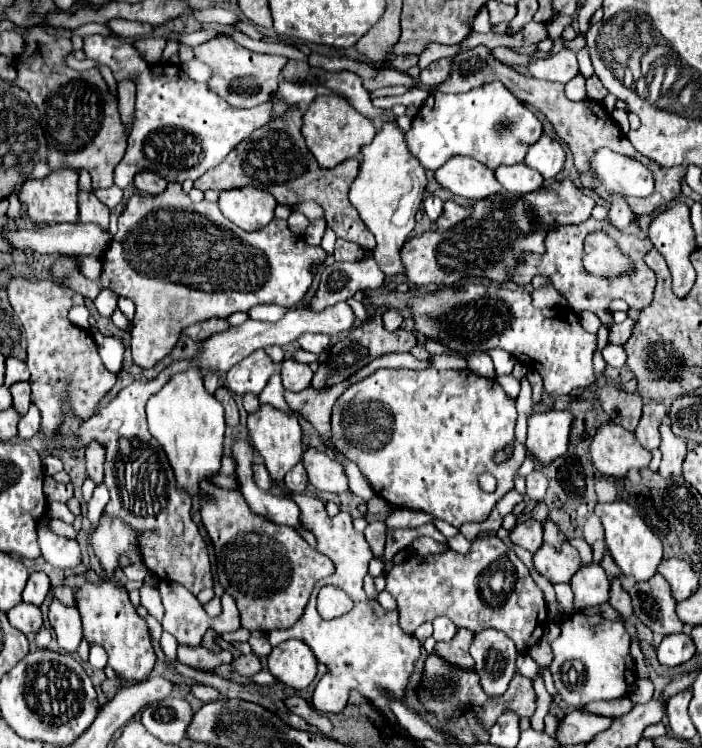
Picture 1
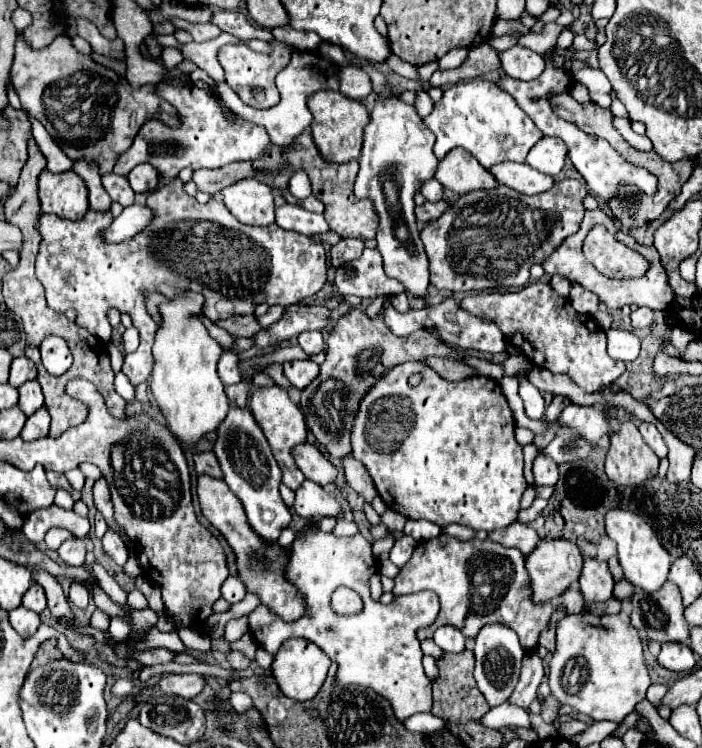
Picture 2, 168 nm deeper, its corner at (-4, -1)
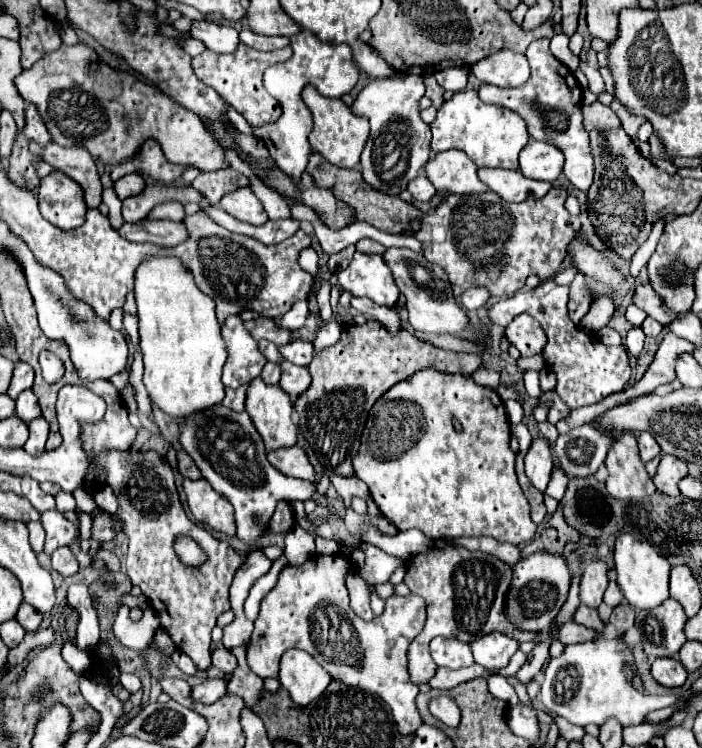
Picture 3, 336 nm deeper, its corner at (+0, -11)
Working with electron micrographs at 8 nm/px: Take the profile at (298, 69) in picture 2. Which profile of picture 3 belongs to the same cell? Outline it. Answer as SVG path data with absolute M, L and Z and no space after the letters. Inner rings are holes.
M301 31L299 35L293 35L291 49L293 49L293 57L289 61L271 65L265 71L265 89L269 91L269 95L273 95L279 101L283 115L271 125L253 129L253 133L257 139L265 141L275 165L281 167L281 171L285 171L291 179L301 179L301 173L305 171L307 161L313 153L311 145L307 141L307 137L313 129L313 119L311 119L311 111L305 107L305 103L301 99L303 87L307 83L311 83L327 97L341 97L343 93L349 93L355 87L355 83L359 79L359 69L353 61L353 53L351 53L349 45L323 43L311 31Z

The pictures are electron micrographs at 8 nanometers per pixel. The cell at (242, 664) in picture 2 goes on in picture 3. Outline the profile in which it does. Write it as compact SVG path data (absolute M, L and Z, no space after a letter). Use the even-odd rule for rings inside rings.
M217 647L217 649L211 651L211 665L221 669L225 675L231 675L233 669L237 667L237 659L235 659L235 655L229 649Z

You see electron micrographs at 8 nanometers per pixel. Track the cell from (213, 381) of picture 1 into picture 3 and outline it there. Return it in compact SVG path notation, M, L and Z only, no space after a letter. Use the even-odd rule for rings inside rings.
M231 315L223 323L223 339L227 343L227 363L223 367L223 385L237 389L257 375L261 375L263 365L267 359L257 347L257 341L249 335L249 331L243 327L243 321L237 315Z

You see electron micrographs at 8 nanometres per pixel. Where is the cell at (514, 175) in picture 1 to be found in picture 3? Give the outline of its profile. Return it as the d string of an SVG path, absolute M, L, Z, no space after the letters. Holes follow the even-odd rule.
M481 167L479 179L501 199L511 203L521 203L525 199L541 199L551 189L551 183L547 181L535 181L525 177L521 171L509 171L509 169Z

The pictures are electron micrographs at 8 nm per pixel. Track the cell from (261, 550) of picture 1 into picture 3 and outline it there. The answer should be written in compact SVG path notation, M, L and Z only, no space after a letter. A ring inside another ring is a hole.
M185 479L183 489L187 495L187 505L199 523L223 531L227 535L235 535L231 503L227 503L223 495L217 495L205 479Z

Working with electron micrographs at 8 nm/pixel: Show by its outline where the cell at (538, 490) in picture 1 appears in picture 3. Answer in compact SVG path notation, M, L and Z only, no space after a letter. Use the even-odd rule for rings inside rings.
M533 439L527 455L525 455L525 475L533 483L535 489L545 491L549 483L549 471L553 469L553 455L547 439Z

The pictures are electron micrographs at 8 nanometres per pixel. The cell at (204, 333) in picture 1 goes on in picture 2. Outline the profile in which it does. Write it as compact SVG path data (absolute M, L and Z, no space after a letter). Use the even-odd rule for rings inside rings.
M235 315L229 317L227 321L217 321L219 327L223 327L227 333L231 333L233 337L253 337L257 331L261 331L261 325L255 321L253 315Z

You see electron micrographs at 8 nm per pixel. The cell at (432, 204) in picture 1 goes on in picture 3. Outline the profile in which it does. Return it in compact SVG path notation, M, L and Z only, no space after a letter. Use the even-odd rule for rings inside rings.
M419 175L415 177L413 181L409 181L409 187L407 191L413 195L413 199L417 201L429 201L433 195L435 195L435 187L433 183L425 177L425 175Z

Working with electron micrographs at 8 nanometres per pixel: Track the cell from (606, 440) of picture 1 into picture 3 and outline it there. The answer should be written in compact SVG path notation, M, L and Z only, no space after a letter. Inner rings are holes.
M623 433L621 437L617 437L613 447L609 449L605 467L609 471L607 491L615 499L637 501L653 495L655 485L639 459L637 439L633 433Z

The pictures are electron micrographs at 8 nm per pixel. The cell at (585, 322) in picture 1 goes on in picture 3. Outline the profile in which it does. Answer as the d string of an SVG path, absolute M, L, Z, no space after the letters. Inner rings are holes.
M633 327L629 333L627 333L627 339L625 339L625 345L627 345L627 353L629 355L639 355L641 349L643 349L643 341L645 341L645 333L641 327Z

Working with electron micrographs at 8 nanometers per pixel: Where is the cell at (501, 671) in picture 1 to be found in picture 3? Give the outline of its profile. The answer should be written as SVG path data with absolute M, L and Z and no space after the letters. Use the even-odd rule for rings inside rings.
M493 631L493 633L473 641L471 649L473 649L473 657L479 665L483 665L487 669L501 669L509 663L513 653L519 649L519 641L509 635Z

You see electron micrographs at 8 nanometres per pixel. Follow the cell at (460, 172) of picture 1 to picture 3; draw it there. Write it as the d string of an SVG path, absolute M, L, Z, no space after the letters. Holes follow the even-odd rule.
M457 149L435 153L425 167L427 179L439 191L449 193L483 193L487 191L485 183L477 177L477 165Z

